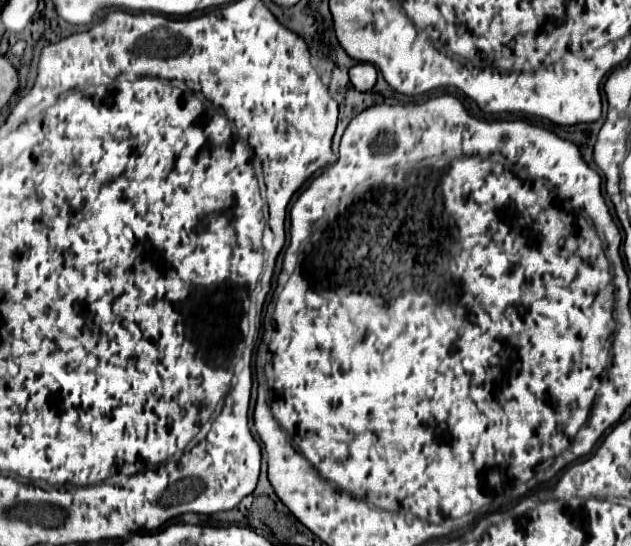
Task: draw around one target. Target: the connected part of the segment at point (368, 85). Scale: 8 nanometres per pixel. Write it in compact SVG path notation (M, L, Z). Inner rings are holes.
M358 63L350 69L350 83L356 91L370 91L376 83L376 69L370 63Z

